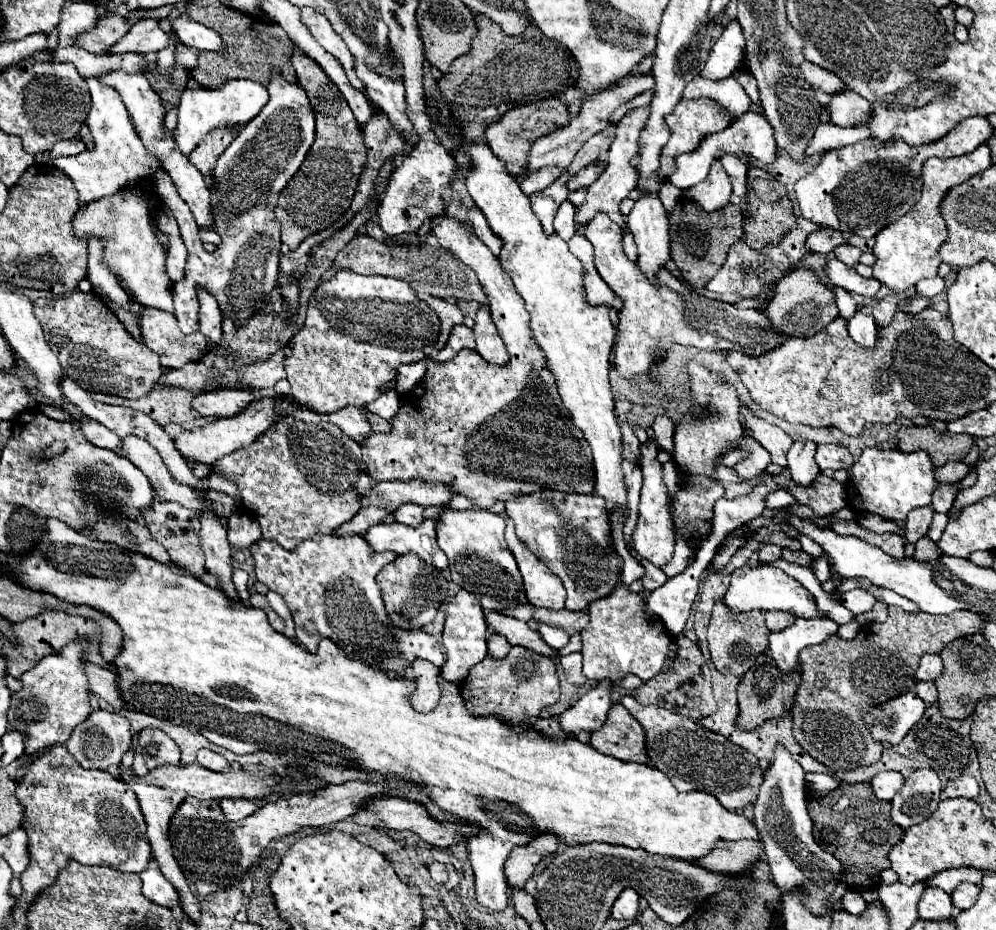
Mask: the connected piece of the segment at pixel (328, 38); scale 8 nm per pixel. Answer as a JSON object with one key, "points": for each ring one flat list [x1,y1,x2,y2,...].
{"points":[[302,8,302,22,308,26,310,34,316,38,316,42,320,46,340,60,340,64,346,70,346,76,350,78,350,84,354,88,358,88,360,92,364,92,364,84,356,78,356,72,354,72,352,54,348,52,348,46,340,40,340,36,334,32,334,28,326,20,326,16,322,16,320,12,314,12,312,8]]}

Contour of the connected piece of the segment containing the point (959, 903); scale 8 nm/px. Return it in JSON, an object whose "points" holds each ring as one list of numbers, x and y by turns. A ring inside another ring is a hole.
{"points":[[964,882,964,884,960,884,960,886,954,890,954,894,952,894,952,904,954,904,958,910,972,908,972,906,974,906,974,900,978,900,978,892,980,892,980,886,970,884,970,882]]}

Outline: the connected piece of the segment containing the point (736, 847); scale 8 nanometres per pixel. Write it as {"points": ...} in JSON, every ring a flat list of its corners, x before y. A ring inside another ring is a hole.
{"points":[[718,840,716,848,702,856,702,860,694,860,694,864,714,874,738,874,752,866,762,856,762,852,764,846,756,840]]}

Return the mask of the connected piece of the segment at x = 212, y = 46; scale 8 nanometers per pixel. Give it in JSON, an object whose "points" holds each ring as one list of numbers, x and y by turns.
{"points":[[180,16,174,20,174,32,182,44,196,48,200,52,202,50,210,50,210,52,226,50,226,44,222,36,218,36,218,32,190,20,188,16]]}

